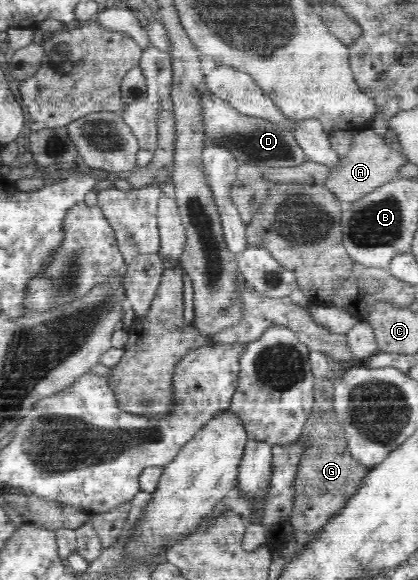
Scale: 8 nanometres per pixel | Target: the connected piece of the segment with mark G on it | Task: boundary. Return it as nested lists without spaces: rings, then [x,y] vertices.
[[[331,376],[317,379],[314,385],[314,406],[305,420],[303,433],[313,437],[314,445],[307,457],[299,465],[299,473],[295,479],[295,507],[291,513],[291,521],[295,524],[297,554],[303,556],[327,531],[331,520],[347,507],[348,501],[358,492],[360,483],[370,472],[370,468],[361,465],[349,452],[345,432],[339,425],[334,410],[334,387]]]

